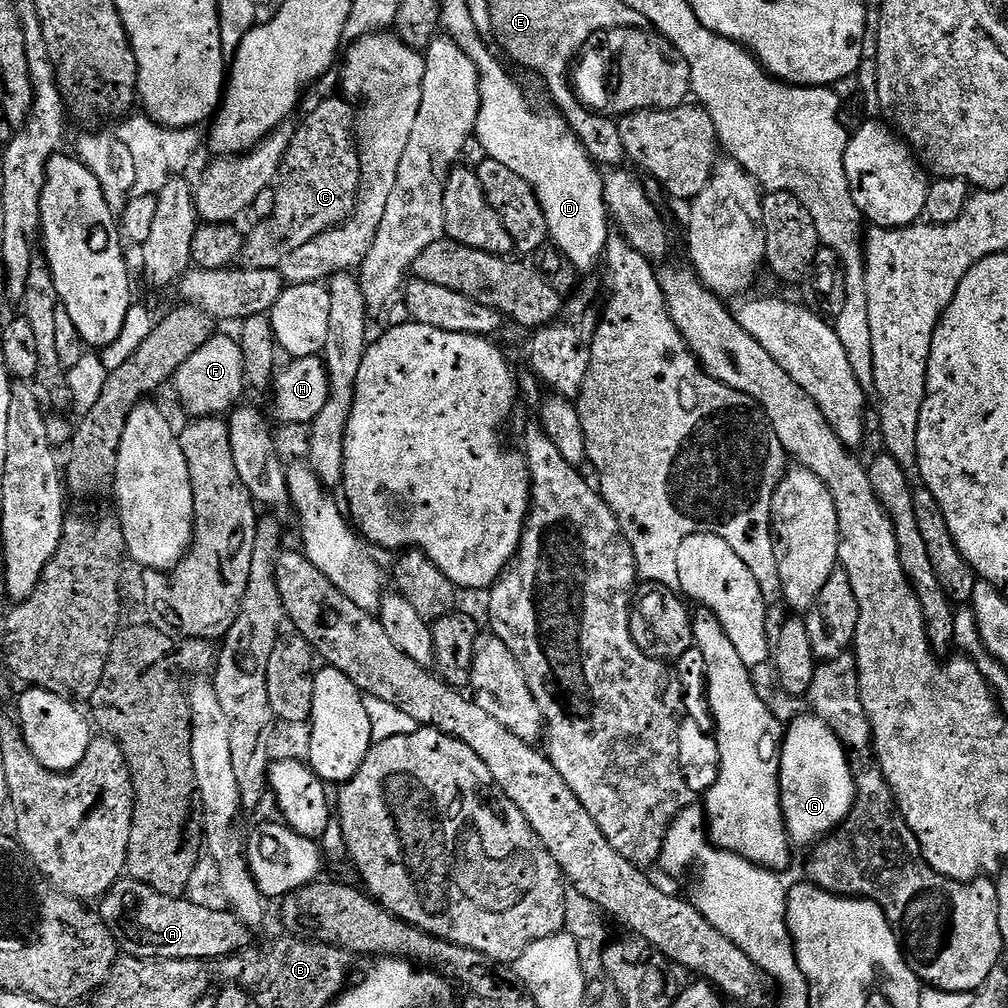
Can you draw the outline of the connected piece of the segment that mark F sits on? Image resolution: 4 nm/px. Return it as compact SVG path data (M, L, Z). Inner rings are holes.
M214 334L193 354L187 362L177 370L174 377L176 396L180 404L189 412L189 417L203 418L205 416L223 417L231 413L241 403L240 395L246 389L244 379L244 363L239 339Z

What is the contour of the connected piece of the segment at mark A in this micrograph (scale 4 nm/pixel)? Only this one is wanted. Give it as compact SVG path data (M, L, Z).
M121 878L99 901L98 913L125 957L216 961L249 947L249 929L231 911L219 912L188 899L158 894L158 890L142 882Z

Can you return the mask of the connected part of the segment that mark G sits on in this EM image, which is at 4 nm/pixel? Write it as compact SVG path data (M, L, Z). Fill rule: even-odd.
M814 714L800 716L791 725L787 725L784 743L780 745L780 801L784 826L788 839L793 845L815 845L828 833L839 826L848 817L852 803L856 801L856 777L852 774L849 753L846 745L836 737L834 732Z

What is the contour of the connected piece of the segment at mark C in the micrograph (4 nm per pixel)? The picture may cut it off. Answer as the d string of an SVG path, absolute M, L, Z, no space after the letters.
M339 98L340 100L324 100L308 117L304 120L304 125L301 128L297 127L292 133L292 141L286 150L284 160L280 164L280 174L275 181L274 187L276 190L276 201L274 202L274 214L270 214L270 218L259 221L255 226L256 229L251 233L247 233L244 241L243 263L250 268L275 268L279 269L281 262L286 258L290 258L290 254L294 254L294 250L298 250L302 246L306 246L306 242L310 242L314 238L318 238L324 232L329 232L331 228L337 227L344 223L351 216L356 208L356 195L360 192L360 155L356 153L356 137L354 129L356 127L357 109L353 107L347 99Z

